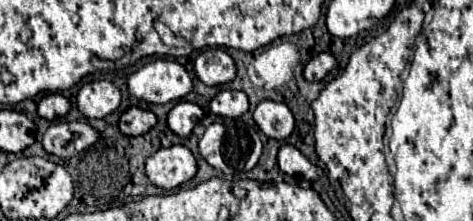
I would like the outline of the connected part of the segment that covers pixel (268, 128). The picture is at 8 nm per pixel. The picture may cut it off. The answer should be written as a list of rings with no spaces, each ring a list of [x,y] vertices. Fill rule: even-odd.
[[[272,100],[260,102],[256,106],[252,118],[258,124],[258,128],[268,138],[274,138],[274,140],[284,140],[294,130],[294,116],[292,116],[290,108],[282,102],[272,102]]]

